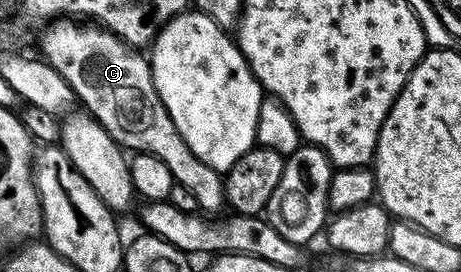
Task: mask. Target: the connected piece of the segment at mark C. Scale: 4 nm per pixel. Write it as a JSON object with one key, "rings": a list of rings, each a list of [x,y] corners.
{"rings":[[[61,16],[53,20],[40,34],[40,49],[43,60],[51,65],[58,75],[65,80],[73,92],[75,100],[80,105],[84,104],[89,114],[96,118],[96,122],[105,129],[107,133],[116,140],[116,144],[125,151],[135,151],[136,153],[153,153],[166,167],[170,167],[172,180],[177,186],[180,185],[205,209],[203,212],[216,213],[221,208],[225,208],[224,200],[224,178],[215,169],[211,169],[202,159],[190,151],[190,147],[178,135],[178,127],[174,127],[174,119],[166,111],[158,91],[154,87],[152,69],[147,56],[144,57],[134,50],[128,49],[124,41],[119,41],[115,37],[111,28],[105,27],[100,23],[85,23],[80,19],[73,19],[71,16]]]}

